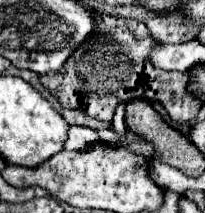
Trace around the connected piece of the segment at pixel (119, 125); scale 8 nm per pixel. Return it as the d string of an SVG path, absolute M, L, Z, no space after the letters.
M121 103L119 107L117 107L117 113L115 113L115 117L113 117L113 123L111 123L111 129L119 135L119 137L123 137L125 135L125 121L123 121L123 117L125 117L125 107L127 107L127 103Z

